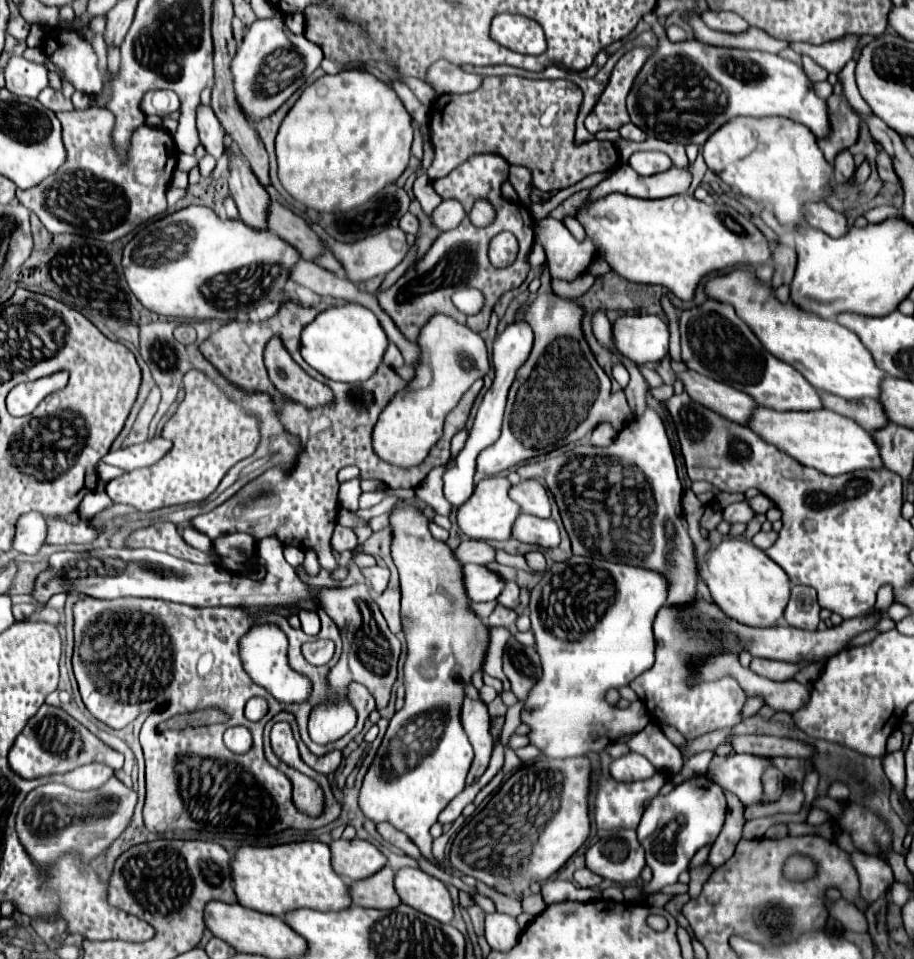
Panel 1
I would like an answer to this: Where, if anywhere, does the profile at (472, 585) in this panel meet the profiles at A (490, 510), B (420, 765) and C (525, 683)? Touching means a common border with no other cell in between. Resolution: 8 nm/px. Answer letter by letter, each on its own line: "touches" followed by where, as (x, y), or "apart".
A: apart
B: touches (464, 584)
C: apart

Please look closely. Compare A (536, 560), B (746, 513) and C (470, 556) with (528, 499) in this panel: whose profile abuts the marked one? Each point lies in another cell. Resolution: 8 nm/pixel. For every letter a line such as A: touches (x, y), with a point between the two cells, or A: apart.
A: apart
B: apart
C: apart

